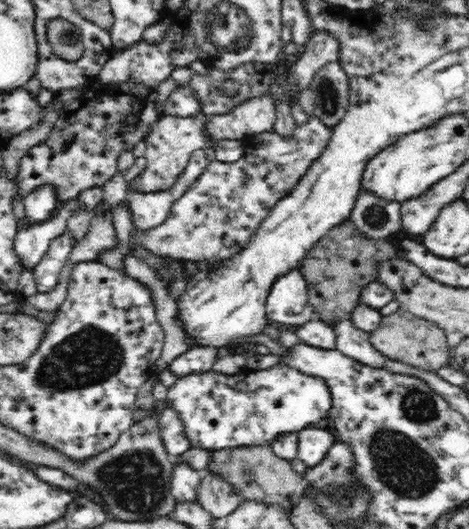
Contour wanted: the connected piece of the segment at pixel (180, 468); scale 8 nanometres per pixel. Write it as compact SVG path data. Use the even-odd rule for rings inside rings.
M177 463L172 468L171 494L177 503L197 502L197 494L202 483L202 472L188 463Z

